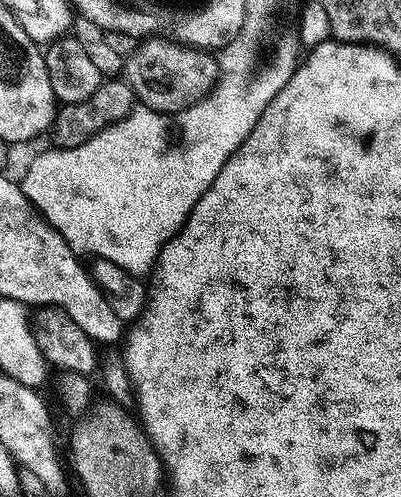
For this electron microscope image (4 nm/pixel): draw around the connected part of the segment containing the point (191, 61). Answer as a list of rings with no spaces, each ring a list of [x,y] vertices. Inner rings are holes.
[[[143,37],[125,57],[123,75],[142,106],[160,113],[183,110],[208,95],[219,79],[219,65],[210,50],[188,47],[174,38]]]

